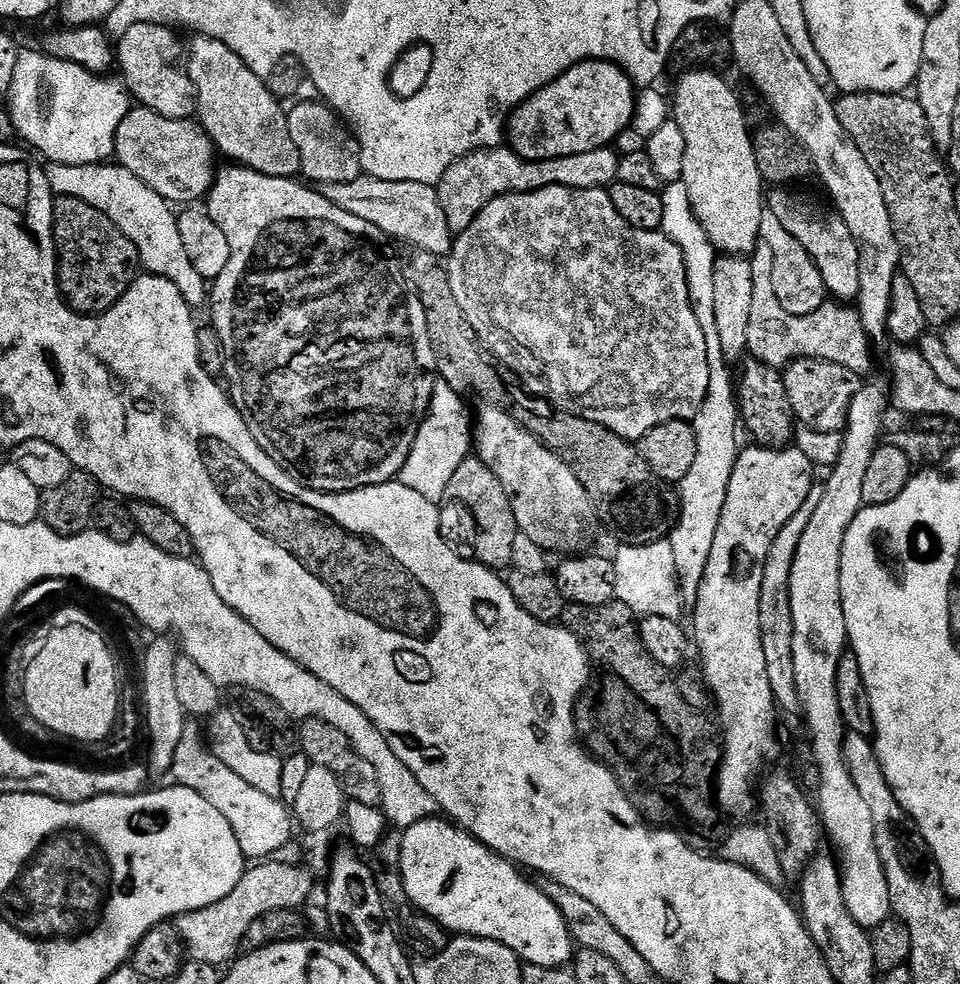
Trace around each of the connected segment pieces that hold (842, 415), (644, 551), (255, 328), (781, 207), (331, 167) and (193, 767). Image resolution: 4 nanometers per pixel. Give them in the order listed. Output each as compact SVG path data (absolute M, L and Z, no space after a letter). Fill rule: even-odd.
M793 360L783 369L784 385L788 395L788 406L793 417L800 420L804 428L814 431L839 433L848 423L850 402L862 387L862 380L849 368L825 360Z
M661 538L651 542L628 542L614 555L616 599L620 600L637 617L661 616L679 621L682 613L680 579L676 577L674 550L671 539Z
M221 167L215 173L215 183L206 197L206 211L218 226L218 230L226 234L226 242L230 242L230 265L238 265L240 256L245 255L244 265L237 270L236 276L217 276L210 288L210 324L215 328L224 347L224 376L226 381L228 380L226 388L232 404L242 414L250 434L254 434L254 442L258 442L258 446L266 450L268 457L277 466L286 470L286 474L290 474L305 488L312 488L316 492L353 492L366 486L395 481L410 457L415 436L431 406L438 379L436 355L430 342L426 310L406 282L401 257L396 257L383 244L386 237L382 230L378 230L378 226L370 226L370 222L363 218L346 214L346 210L327 200L323 191L313 190L307 183L296 178L268 177L250 168L228 167L230 168Z
M776 186L767 193L766 208L782 222L786 230L790 230L793 238L810 254L810 258L818 266L825 289L832 292L837 301L852 302L859 297L860 283L860 250L852 239L844 221L839 218L828 220L828 216L820 208L815 208L808 200L795 196L792 190L784 186Z
M316 98L311 99L305 104L293 103L291 105L293 108L287 109L290 136L294 138L298 153L301 155L303 179L316 186L354 182L362 174L360 141L349 131L345 121L327 104Z
M192 730L186 731L178 743L177 750L170 771L171 778L176 779L173 781L179 787L202 794L202 798L206 798L206 802L210 802L210 806L214 806L214 810L218 810L218 814L222 814L222 818L230 822L234 838L238 838L238 846L243 850L245 857L263 861L272 851L278 850L290 840L290 816L285 805L276 798L254 789L242 778L236 777L233 770L212 756L211 749L201 737L199 740Z

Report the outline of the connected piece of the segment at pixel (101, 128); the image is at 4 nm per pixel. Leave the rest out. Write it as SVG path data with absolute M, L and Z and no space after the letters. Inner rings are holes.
M40 50L21 51L6 99L17 137L57 166L90 166L111 161L116 154L115 134L132 109L132 99L123 79L110 77L53 60Z

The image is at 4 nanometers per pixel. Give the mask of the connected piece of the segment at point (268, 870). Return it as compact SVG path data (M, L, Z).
M260 862L256 869L245 871L238 886L234 886L232 893L222 898L222 902L214 902L214 906L179 917L174 927L184 943L185 953L198 962L217 966L235 961L254 918L262 918L262 914L270 914L270 910L296 910L304 906L300 904L306 903L312 892L312 876L305 868L294 864Z

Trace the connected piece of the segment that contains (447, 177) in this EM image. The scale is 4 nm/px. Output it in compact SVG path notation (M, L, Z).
M508 146L480 148L477 152L472 152L468 156L463 156L458 162L454 162L450 166L450 170L446 170L446 174L442 174L438 191L442 210L446 210L446 222L450 222L450 230L453 234L465 232L474 222L474 218L478 218L478 214L482 210L486 210L486 206L490 206L490 202L494 198L509 196L511 192L533 192L534 190L549 188L555 184L574 190L607 189L617 182L616 175L620 165L621 153L615 152L614 149L615 147L609 146L598 150L586 150L586 154L570 154L553 160L523 160L518 153L512 151L511 147Z

